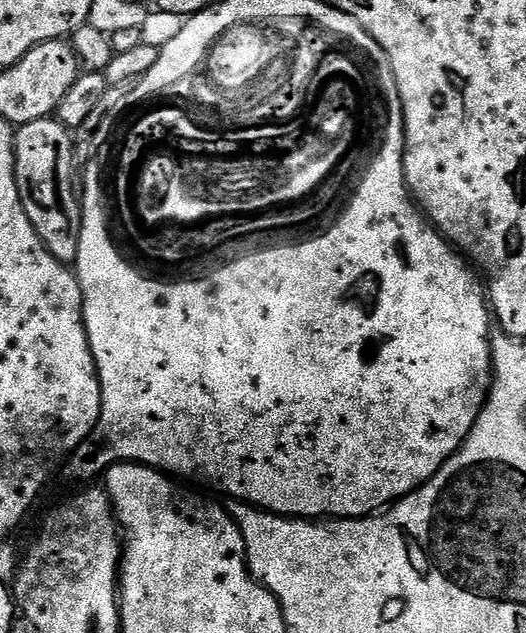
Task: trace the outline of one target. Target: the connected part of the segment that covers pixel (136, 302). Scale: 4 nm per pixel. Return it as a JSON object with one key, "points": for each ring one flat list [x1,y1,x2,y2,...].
{"points":[[395,92,389,94,388,135,384,138,384,147,381,148,380,155,373,160,368,175,363,176,360,182,364,187,364,191,355,192,356,207,353,210,348,210,346,224,342,224,341,228,338,228,338,232,334,232,333,236,330,236,330,240,312,242,309,247,300,250,286,250,282,254,251,258,246,264,236,266,230,272,219,275,218,280,203,285,202,288,158,288,153,282,140,282,137,274,126,272,123,264,118,264,117,253,110,248,108,237,106,237,106,227,102,221,98,200,95,196,92,196,89,197,88,202,83,203,80,220,80,243,78,244,78,256,74,263,74,273,80,280,80,291,84,297,84,327,88,333,88,343,96,361,96,369,100,375,100,418,96,421,91,436,68,459,66,471,68,470,70,477,81,478,84,481,81,483,88,484,91,483,88,481,95,474,103,475,109,466,114,466,117,462,143,463,152,454,152,438,148,434,156,434,156,462,154,461,154,466,155,469,169,476,175,476,177,479,189,478,192,482,201,482,204,486,213,486,214,489,229,494,229,499,247,502,248,505,267,510,270,514,305,520,339,520,342,518,367,518,383,511,391,506,393,502,400,501,401,498,405,498,408,494,413,494,419,486,426,485,436,475,438,468,442,468,442,464,446,460,450,460,450,456,454,456,454,452,460,450,460,445,464,443,466,436,474,428,474,424,482,412,492,384,492,337,494,334,492,326,494,327,494,318,490,313,490,303,486,297,485,287,481,283,480,286,476,283,475,276,468,271,469,263,457,253,452,243,443,237,435,226,430,224,429,219,414,205,412,195,408,193,408,185,404,182,404,109,400,107,399,94]]}

